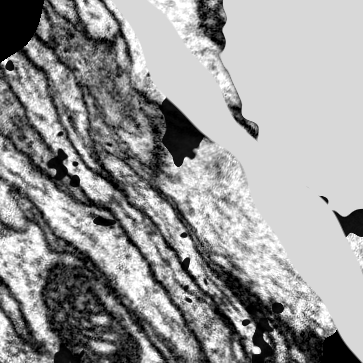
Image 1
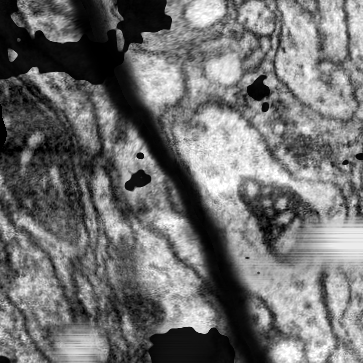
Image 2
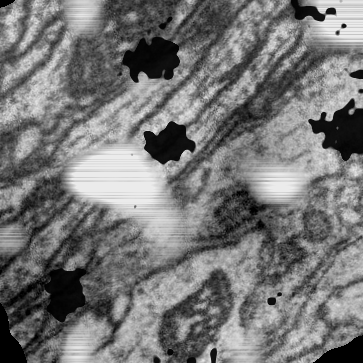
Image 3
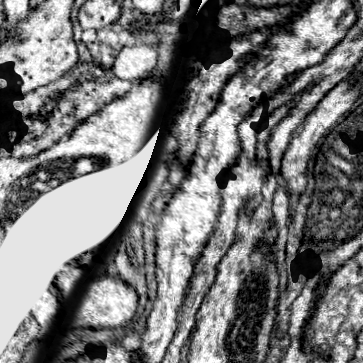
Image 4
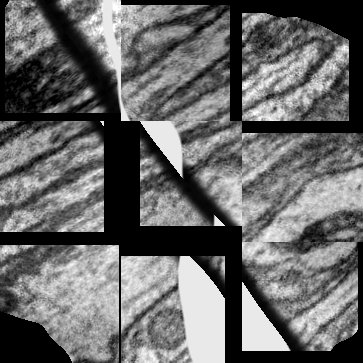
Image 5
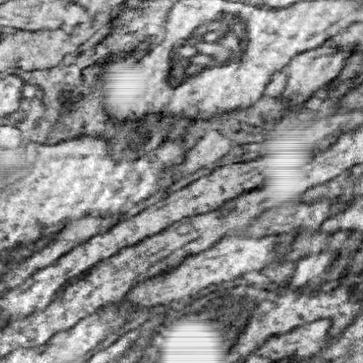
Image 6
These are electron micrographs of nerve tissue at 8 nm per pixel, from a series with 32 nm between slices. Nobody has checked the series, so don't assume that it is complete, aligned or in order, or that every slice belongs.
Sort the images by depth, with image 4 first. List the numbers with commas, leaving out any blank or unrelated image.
4, 2, 6, 3, 1, 5

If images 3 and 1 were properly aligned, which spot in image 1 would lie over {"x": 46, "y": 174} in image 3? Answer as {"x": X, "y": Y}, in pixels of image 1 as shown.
{"x": 34, "y": 184}

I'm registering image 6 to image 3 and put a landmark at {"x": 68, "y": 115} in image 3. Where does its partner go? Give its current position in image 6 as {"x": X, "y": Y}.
{"x": 267, "y": 280}

